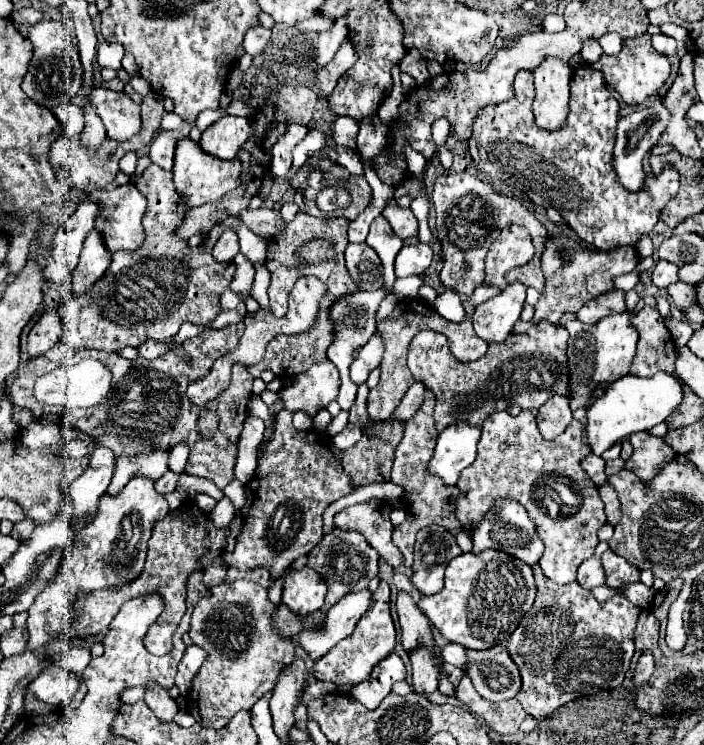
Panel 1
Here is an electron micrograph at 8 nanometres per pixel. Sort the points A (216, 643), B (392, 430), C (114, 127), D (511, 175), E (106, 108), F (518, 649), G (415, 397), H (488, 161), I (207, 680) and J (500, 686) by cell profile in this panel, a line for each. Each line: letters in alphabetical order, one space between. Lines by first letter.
A I
B
C E
D H
F
G
J

